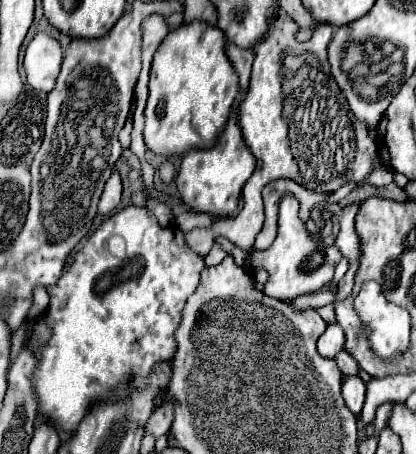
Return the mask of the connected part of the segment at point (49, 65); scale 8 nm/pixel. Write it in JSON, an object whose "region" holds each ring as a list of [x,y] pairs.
{"region":[[[38,31],[36,37],[28,43],[24,55],[26,85],[34,91],[50,93],[60,73],[60,65],[62,65],[60,43],[48,33]]]}

